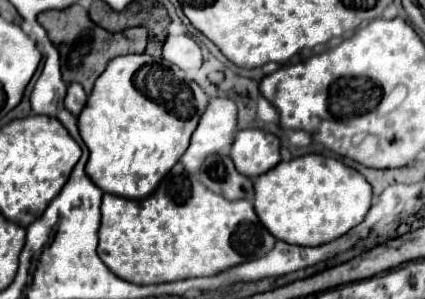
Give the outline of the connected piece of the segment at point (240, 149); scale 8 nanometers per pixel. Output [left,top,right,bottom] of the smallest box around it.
[230,130,280,178]

